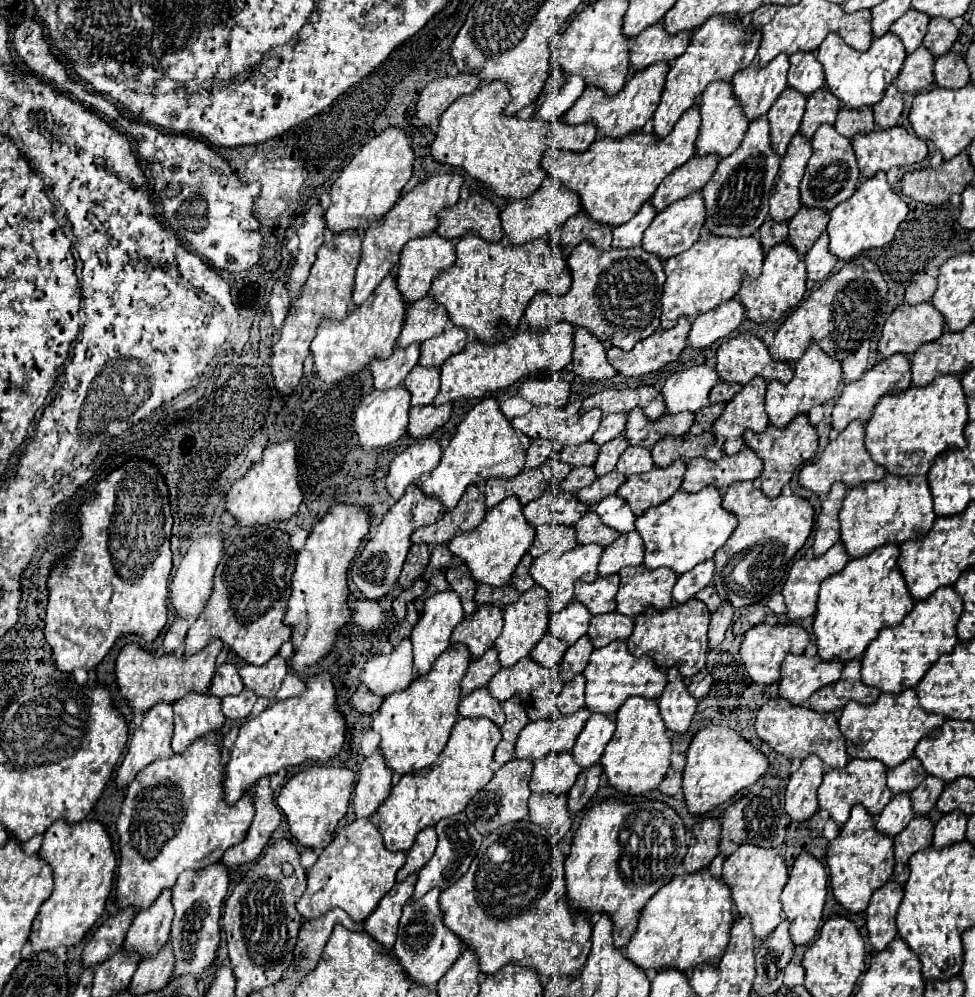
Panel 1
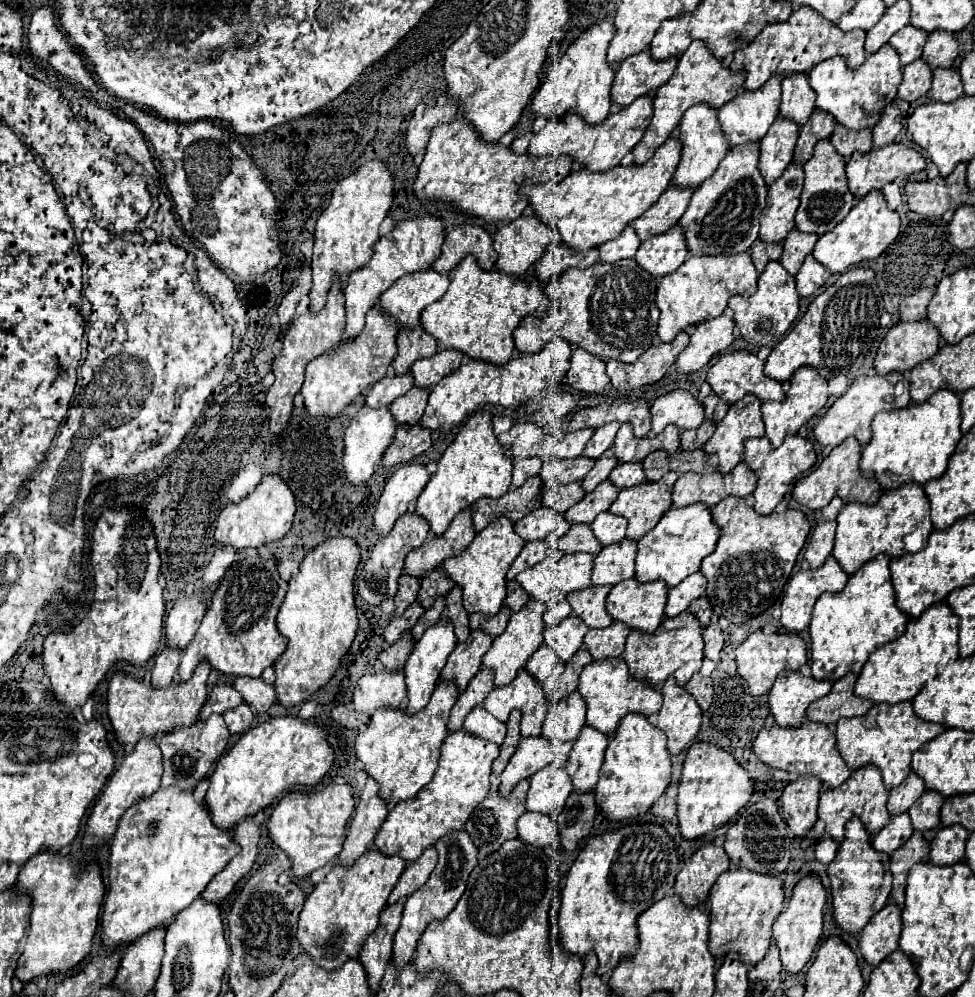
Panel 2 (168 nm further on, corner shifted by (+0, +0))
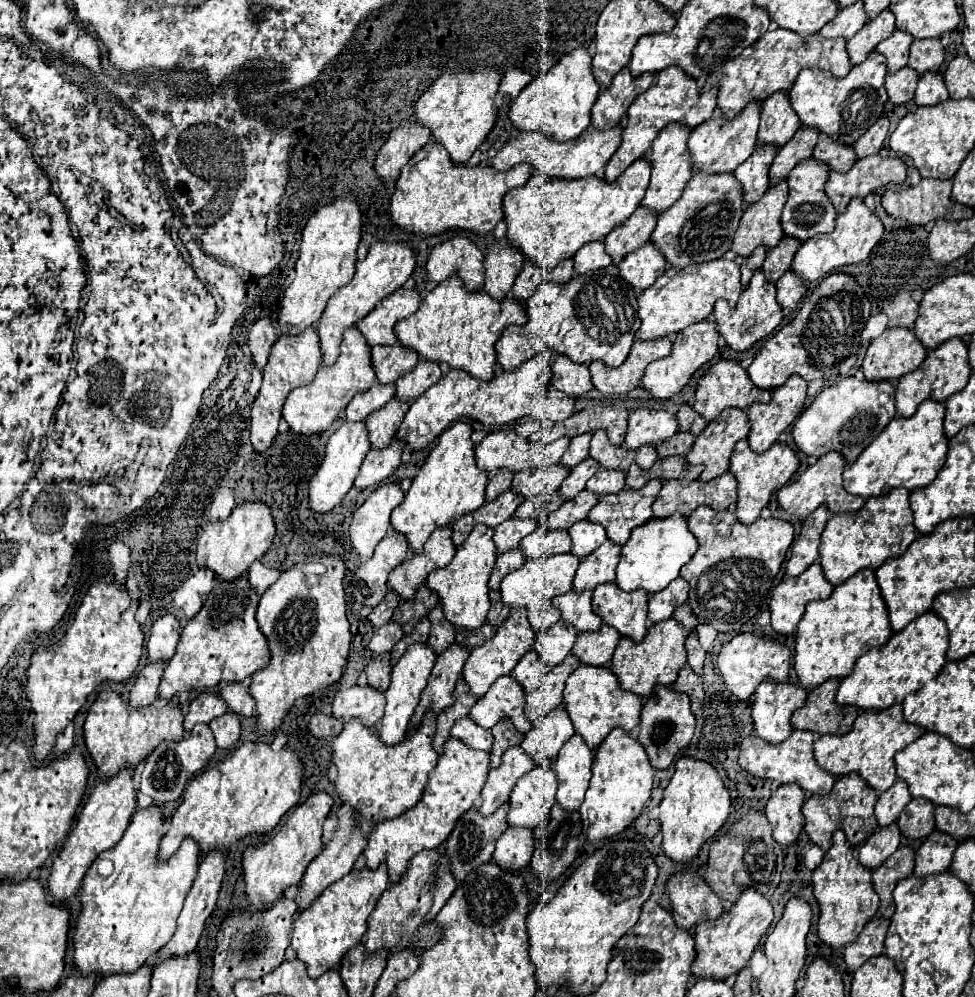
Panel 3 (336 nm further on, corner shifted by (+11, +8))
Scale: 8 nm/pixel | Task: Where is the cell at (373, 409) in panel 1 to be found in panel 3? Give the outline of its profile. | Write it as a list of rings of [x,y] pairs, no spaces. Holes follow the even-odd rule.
[[[343,422],[341,428],[335,430],[335,434],[329,438],[323,462],[321,462],[317,474],[309,482],[309,510],[319,512],[319,514],[331,512],[353,486],[353,480],[355,480],[359,466],[367,452],[369,452],[369,440],[367,440],[365,424],[363,422],[355,422],[355,424]]]

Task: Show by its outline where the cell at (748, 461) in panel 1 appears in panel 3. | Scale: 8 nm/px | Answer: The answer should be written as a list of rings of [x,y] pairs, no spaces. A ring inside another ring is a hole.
[[[725,472],[713,482],[681,482],[681,480],[665,480],[663,488],[653,504],[653,518],[667,518],[675,512],[685,518],[699,506],[715,508],[715,512],[727,510],[737,500],[737,482]]]

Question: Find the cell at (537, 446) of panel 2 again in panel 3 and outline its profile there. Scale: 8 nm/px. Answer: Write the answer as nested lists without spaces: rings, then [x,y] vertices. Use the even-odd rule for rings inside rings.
[[[493,430],[475,448],[475,462],[487,474],[495,474],[499,470],[509,470],[511,474],[517,474],[517,472],[523,472],[523,470],[539,468],[539,466],[557,464],[561,460],[563,452],[567,450],[567,444],[569,444],[569,438],[561,438],[561,440],[555,440],[551,444],[547,444],[547,446],[537,446],[537,444],[531,444],[529,440],[525,440],[525,438],[519,438],[515,434],[515,430]]]

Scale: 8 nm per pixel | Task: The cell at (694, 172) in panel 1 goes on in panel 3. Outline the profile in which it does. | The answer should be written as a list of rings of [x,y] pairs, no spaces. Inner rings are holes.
[[[637,208],[633,216],[629,216],[619,228],[615,228],[609,236],[605,236],[605,252],[613,258],[617,266],[629,252],[641,248],[649,242],[649,236],[657,224],[657,214],[647,208]]]

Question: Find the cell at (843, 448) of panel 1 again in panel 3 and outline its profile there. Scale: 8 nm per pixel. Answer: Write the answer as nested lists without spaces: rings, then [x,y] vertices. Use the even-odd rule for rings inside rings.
[[[829,452],[825,456],[821,456],[813,466],[809,466],[797,482],[791,482],[783,488],[779,488],[777,492],[777,502],[783,510],[795,514],[799,520],[807,518],[815,508],[819,508],[821,504],[825,504],[833,514],[839,512],[857,512],[863,508],[865,500],[861,496],[853,496],[849,492],[843,490],[843,470],[845,470],[845,460],[841,458],[841,454],[837,452]]]

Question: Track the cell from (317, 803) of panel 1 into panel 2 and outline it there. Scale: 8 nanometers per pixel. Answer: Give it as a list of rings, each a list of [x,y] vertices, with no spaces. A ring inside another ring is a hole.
[[[326,784],[320,792],[288,792],[274,808],[268,830],[274,846],[282,848],[292,860],[292,868],[278,882],[298,882],[316,868],[328,864],[342,850],[346,822],[354,810],[354,788],[350,784]]]

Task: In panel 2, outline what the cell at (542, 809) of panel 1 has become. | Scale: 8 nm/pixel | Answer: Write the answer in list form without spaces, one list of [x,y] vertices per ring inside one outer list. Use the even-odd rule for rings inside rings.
[[[524,812],[518,820],[518,836],[536,848],[554,846],[559,841],[554,818],[542,812]]]

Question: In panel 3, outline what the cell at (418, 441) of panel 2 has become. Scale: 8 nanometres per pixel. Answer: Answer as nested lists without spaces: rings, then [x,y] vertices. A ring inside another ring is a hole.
[[[393,440],[383,450],[369,450],[353,486],[357,490],[367,490],[367,488],[373,488],[373,486],[385,482],[387,478],[391,478],[393,472],[401,464],[403,450],[405,450],[405,444],[399,444],[397,440]]]

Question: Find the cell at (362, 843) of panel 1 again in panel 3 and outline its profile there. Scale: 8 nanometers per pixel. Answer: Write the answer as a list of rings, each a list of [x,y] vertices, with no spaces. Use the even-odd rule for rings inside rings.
[[[383,864],[377,870],[363,868],[331,884],[307,910],[297,914],[293,922],[291,948],[297,952],[297,960],[301,960],[307,966],[309,978],[319,978],[327,970],[339,968],[349,948],[357,946],[363,940],[367,932],[367,916],[373,912],[387,884],[389,876]]]

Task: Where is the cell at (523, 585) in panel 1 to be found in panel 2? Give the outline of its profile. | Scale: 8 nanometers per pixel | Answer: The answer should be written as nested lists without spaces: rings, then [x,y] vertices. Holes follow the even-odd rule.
[[[510,580],[510,582],[508,582],[506,606],[508,606],[512,612],[518,612],[526,602],[528,602],[528,592],[524,592],[524,588],[520,588],[520,584],[516,584],[514,580]]]

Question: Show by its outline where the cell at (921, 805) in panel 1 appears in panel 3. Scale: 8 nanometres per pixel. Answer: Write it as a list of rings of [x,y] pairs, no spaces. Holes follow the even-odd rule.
[[[911,800],[897,820],[901,834],[905,834],[911,840],[925,840],[925,836],[929,836],[929,832],[935,830],[933,812],[935,806],[929,800]]]

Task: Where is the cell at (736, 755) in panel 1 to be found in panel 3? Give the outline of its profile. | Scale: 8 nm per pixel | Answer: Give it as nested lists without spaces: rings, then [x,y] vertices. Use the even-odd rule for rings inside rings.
[[[679,758],[675,764],[675,774],[663,792],[659,810],[665,856],[673,862],[687,864],[699,854],[701,846],[711,840],[727,822],[731,810],[731,796],[719,772],[711,764],[693,758]]]

